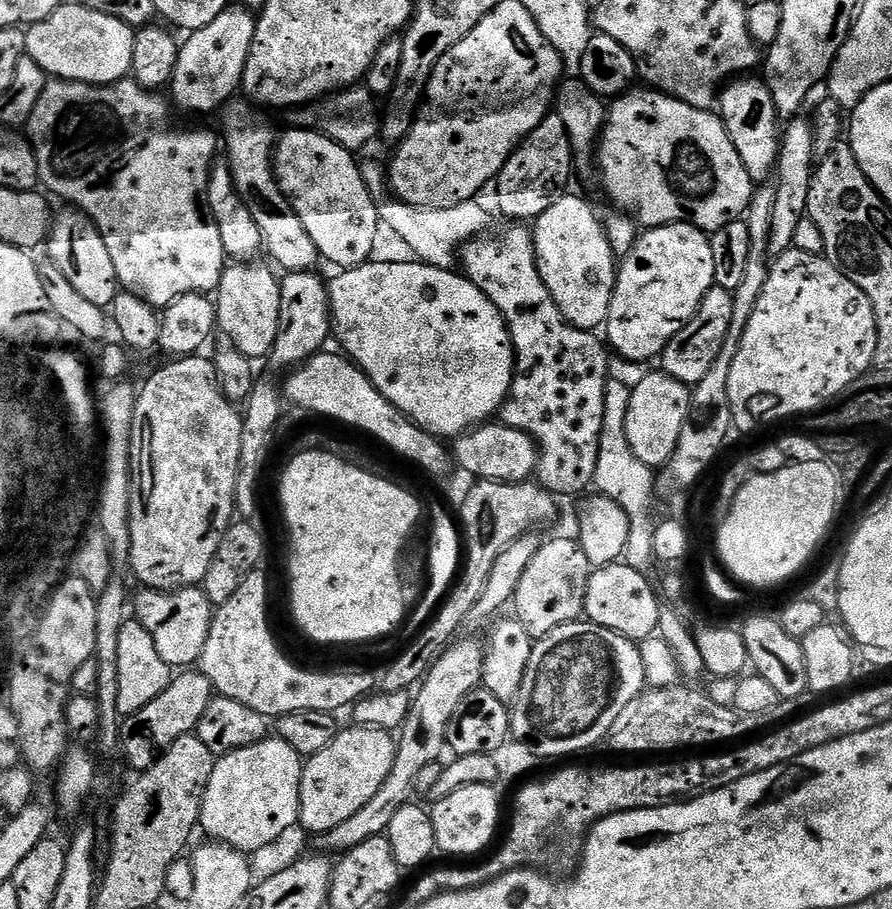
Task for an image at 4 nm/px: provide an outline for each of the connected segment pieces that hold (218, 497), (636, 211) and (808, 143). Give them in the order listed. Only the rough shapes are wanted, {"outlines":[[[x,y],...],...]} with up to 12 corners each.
{"outlines":[[[203,355],[139,389],[132,572],[203,585],[243,419]],[[629,90],[600,180],[641,229],[709,234],[752,202],[715,111]],[[811,119],[787,121],[774,172],[769,253],[788,251],[808,211]]]}

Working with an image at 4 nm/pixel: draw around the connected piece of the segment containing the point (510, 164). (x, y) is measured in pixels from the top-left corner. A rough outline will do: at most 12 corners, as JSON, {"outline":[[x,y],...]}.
{"outline":[[549,114],[494,181],[508,222],[534,222],[569,191],[566,122]]}

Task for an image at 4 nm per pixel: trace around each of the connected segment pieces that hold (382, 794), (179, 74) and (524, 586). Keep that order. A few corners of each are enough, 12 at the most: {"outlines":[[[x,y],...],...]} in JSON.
{"outlines":[[[448,645],[415,689],[382,790],[315,851],[387,833],[418,773],[448,748],[462,698],[481,687],[485,645]],[[230,6],[180,44],[170,100],[216,112],[241,91],[257,17]],[[548,538],[526,566],[515,619],[533,641],[584,616],[594,569]]]}

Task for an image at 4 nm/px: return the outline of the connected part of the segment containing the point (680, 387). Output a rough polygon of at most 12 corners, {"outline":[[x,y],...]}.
{"outline":[[649,370],[631,390],[626,442],[663,469],[692,409],[689,385]]}

